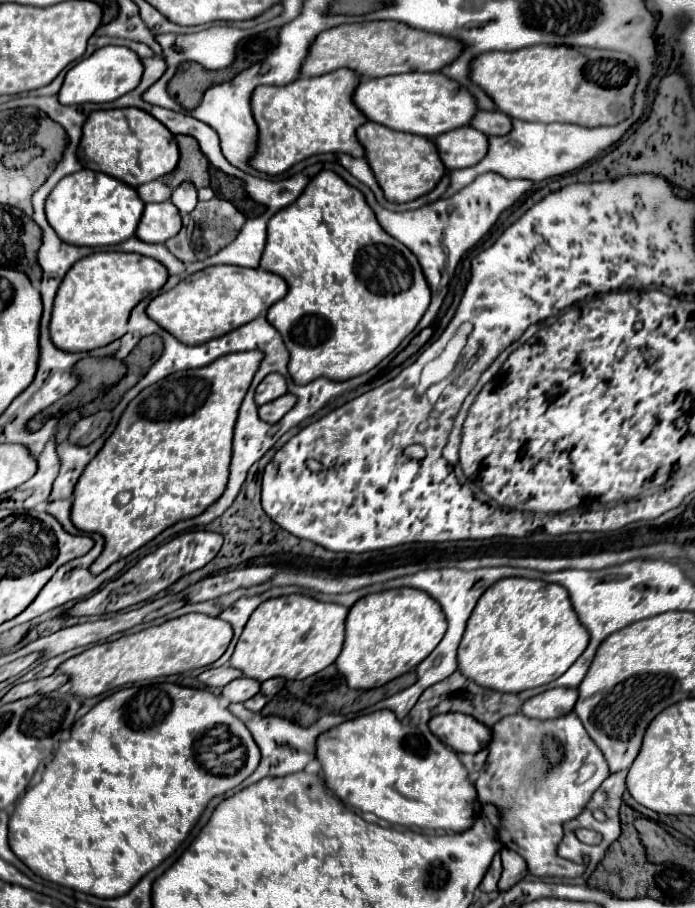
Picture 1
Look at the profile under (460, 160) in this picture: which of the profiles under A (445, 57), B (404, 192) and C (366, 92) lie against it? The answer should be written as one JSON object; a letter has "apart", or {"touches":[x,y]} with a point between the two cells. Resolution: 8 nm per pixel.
{"A":"apart","B":{"touches":[439,157]},"C":{"touches":[450,129]}}

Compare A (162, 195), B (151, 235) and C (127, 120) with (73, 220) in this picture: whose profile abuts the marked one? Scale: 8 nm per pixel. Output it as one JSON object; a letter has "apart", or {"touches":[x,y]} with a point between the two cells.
{"A":{"touches":[139,197]},"B":{"touches":[139,219]},"C":{"touches":[111,176]}}

